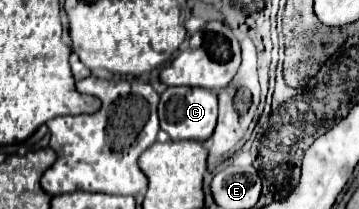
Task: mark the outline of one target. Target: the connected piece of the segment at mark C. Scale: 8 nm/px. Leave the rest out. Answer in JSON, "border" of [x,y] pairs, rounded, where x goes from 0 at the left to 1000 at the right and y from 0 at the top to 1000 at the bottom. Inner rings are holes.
{"border":[[[462,421],[457,450],[446,459],[446,507],[440,507],[440,555],[446,555],[446,612],[468,632],[474,670],[552,670],[568,679],[585,660],[602,603],[602,555],[607,555],[607,488],[602,450],[568,421]]]}

